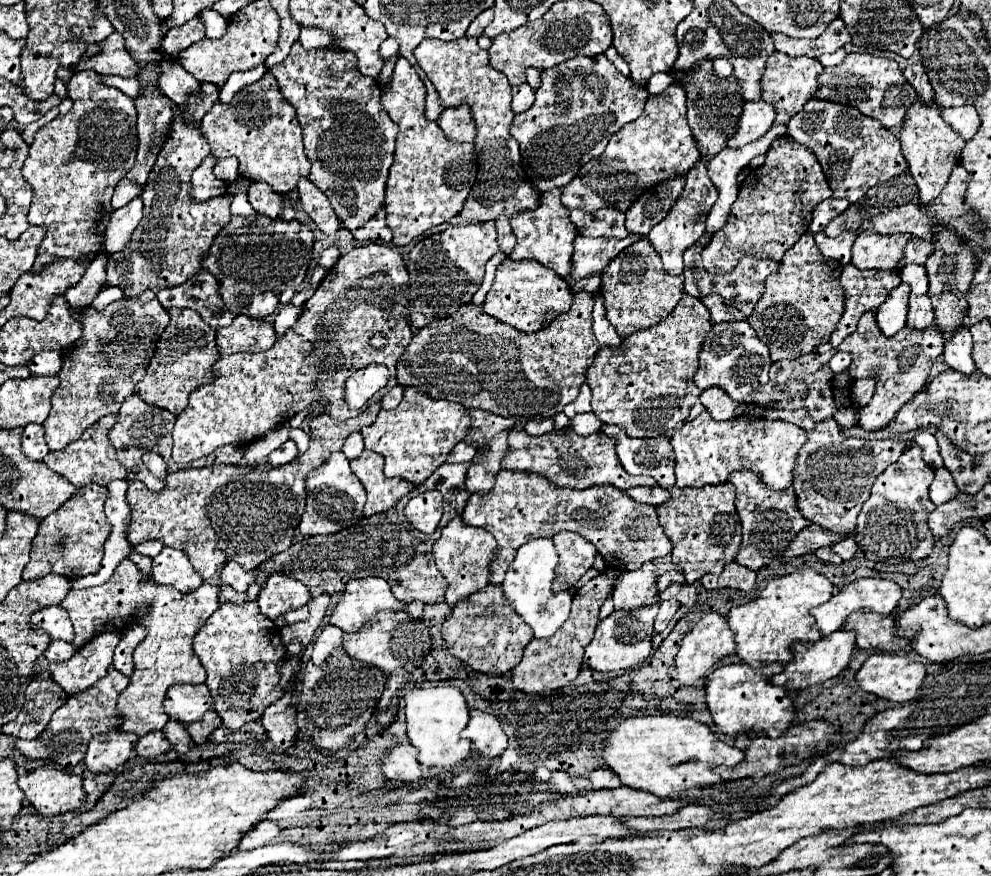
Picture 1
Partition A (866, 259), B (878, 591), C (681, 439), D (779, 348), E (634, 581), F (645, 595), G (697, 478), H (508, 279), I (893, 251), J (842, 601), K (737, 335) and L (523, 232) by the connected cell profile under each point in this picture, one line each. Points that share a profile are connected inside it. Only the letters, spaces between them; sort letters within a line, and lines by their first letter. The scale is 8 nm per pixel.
A I
B J
C G
D
E F
H
K
L

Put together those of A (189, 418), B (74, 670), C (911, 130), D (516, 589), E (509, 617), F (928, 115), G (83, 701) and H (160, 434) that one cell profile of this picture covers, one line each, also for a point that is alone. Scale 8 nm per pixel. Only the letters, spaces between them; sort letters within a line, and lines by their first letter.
A
B
C F
D
E
G
H

